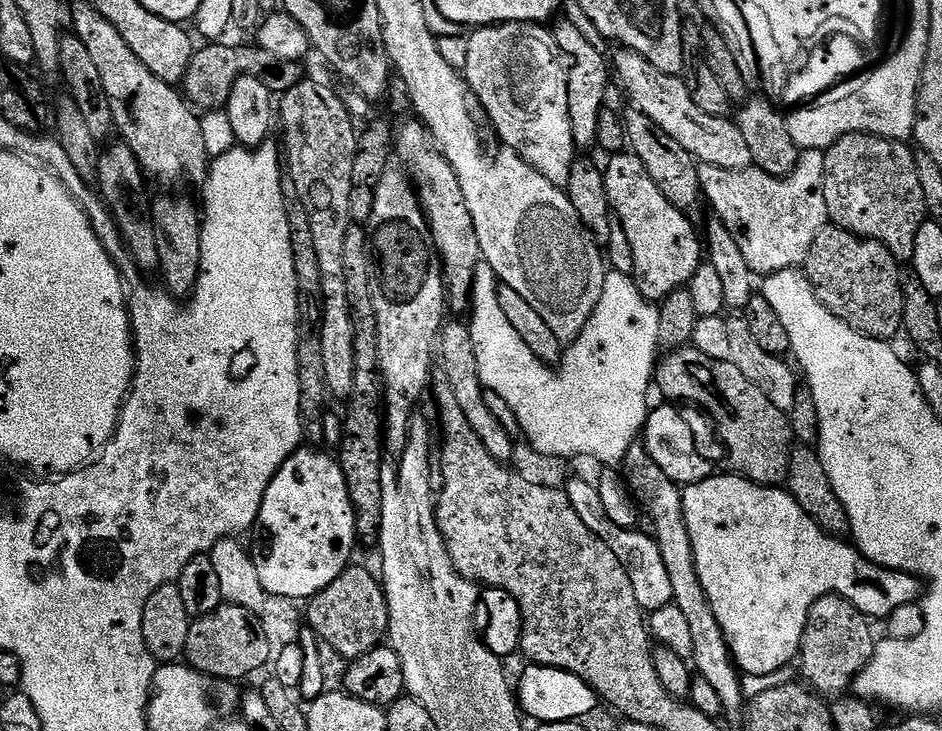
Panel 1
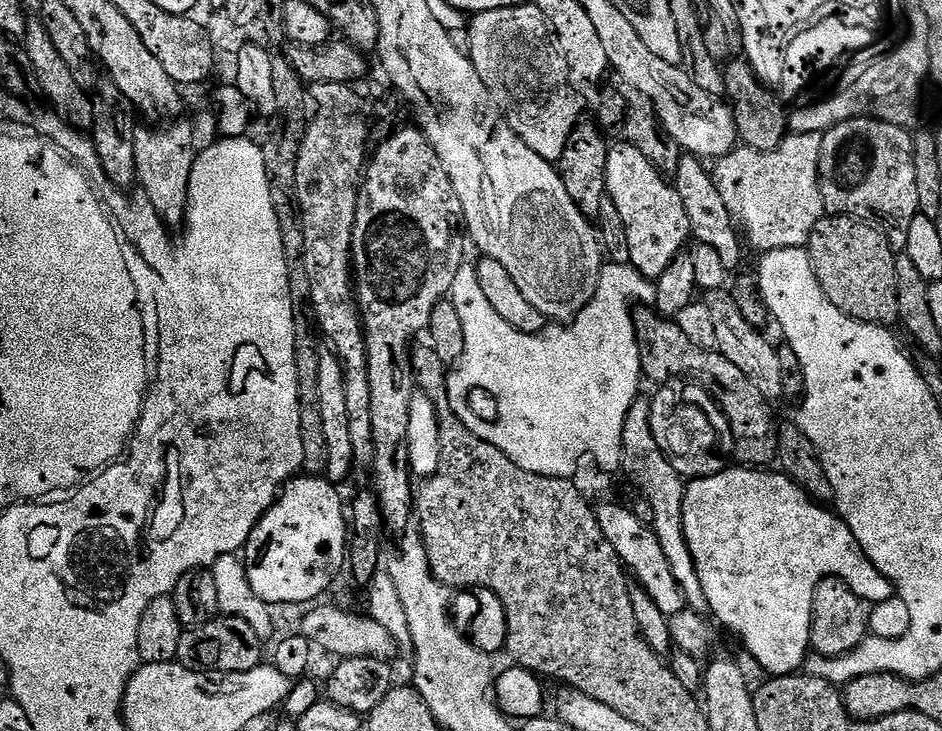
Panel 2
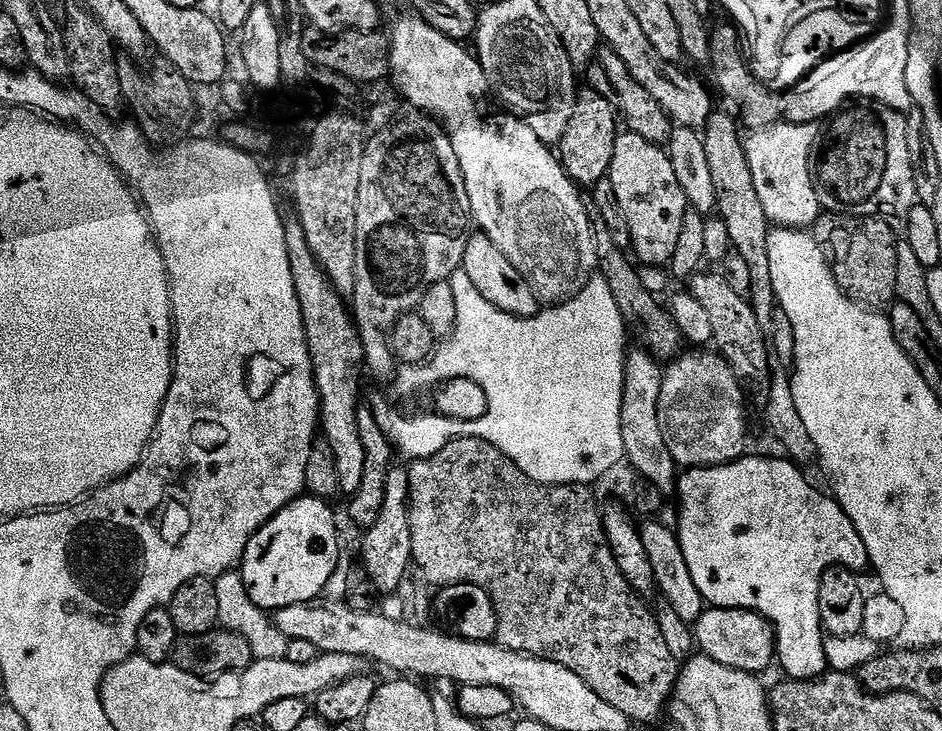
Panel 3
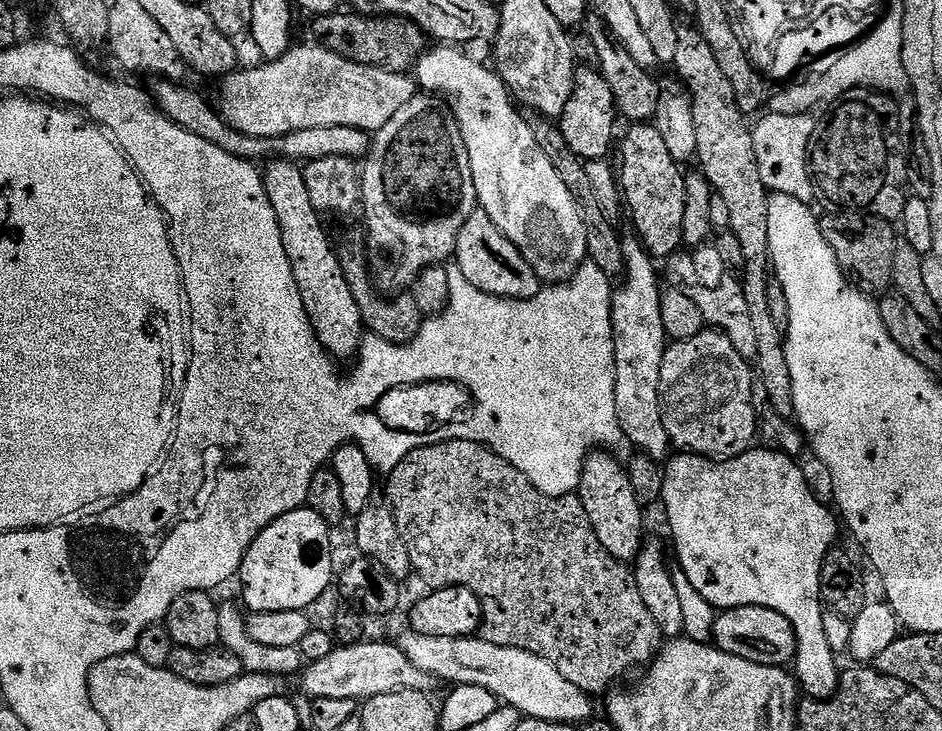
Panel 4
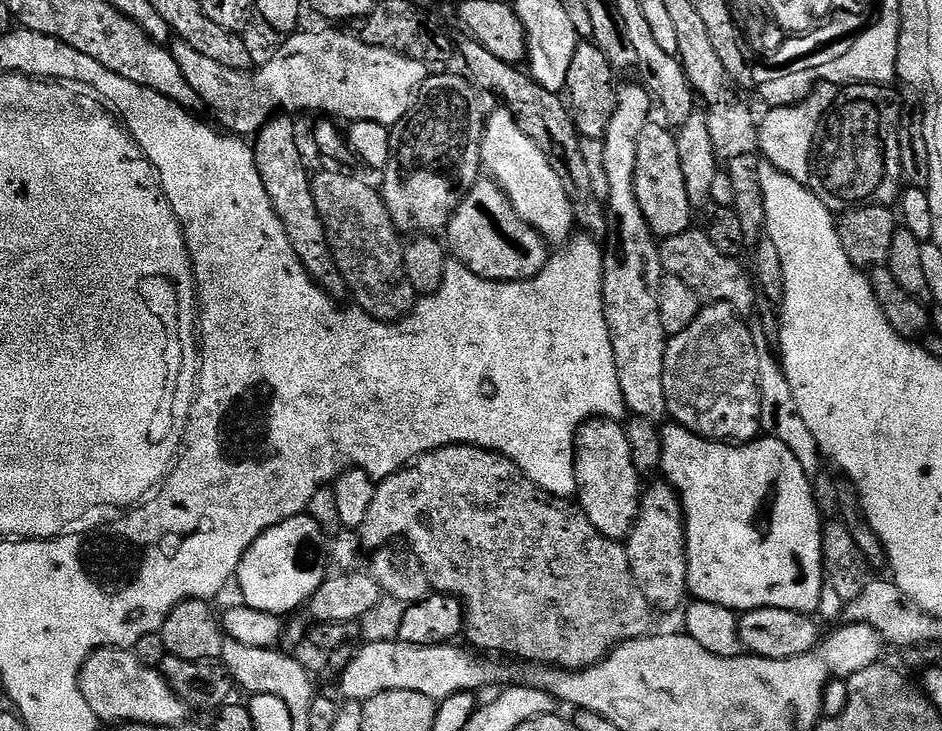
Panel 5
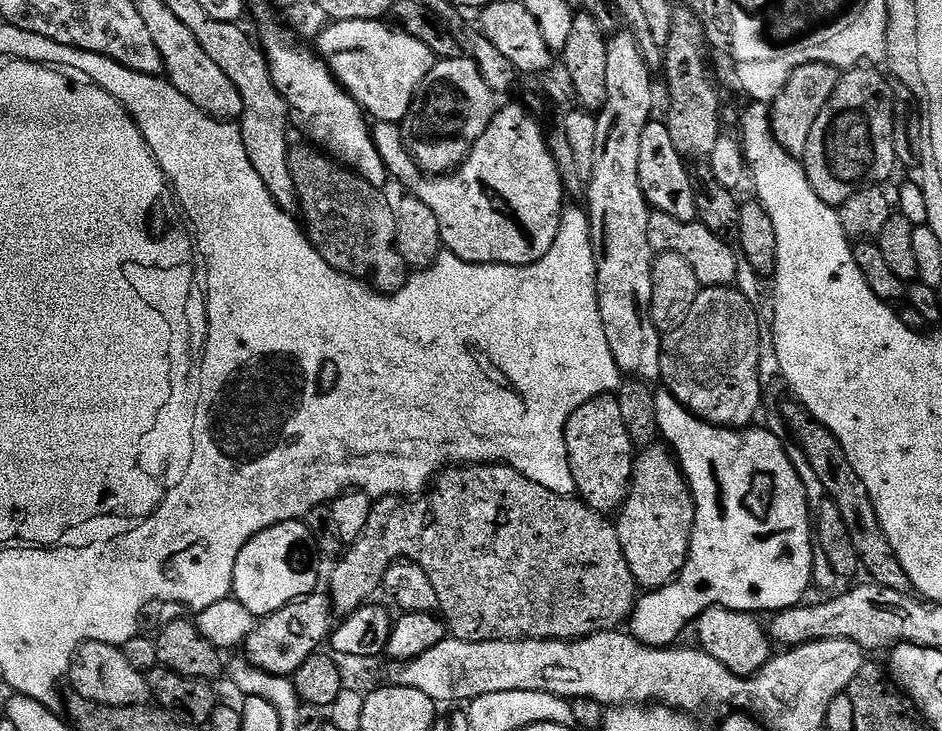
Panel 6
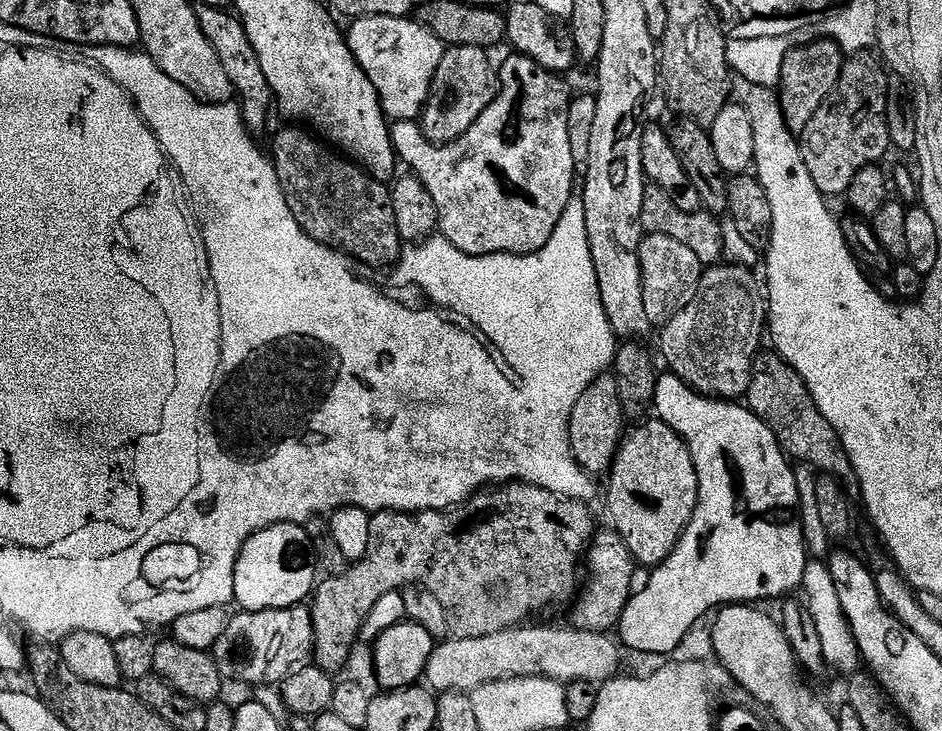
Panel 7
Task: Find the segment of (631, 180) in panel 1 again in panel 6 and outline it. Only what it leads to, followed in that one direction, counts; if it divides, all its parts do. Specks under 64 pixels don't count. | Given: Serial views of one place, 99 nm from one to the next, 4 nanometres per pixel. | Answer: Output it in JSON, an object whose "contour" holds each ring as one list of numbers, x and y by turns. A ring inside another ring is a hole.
{"contour":[[653,118,649,120,642,130,642,142,638,142,638,182,642,186,642,194,648,199,649,209,670,214,670,218,678,218,678,222,690,222,697,219,696,202,698,188,694,183,693,173,688,172,686,158,678,154,678,146,674,146,674,138,670,138,670,130,663,119]]}

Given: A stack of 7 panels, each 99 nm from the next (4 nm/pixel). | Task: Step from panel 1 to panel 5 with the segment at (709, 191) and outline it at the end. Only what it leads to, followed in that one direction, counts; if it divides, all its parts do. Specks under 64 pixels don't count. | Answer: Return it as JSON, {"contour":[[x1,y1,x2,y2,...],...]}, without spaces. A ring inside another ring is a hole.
{"contour":[[820,81,814,85,805,100,791,104,788,108,768,108,765,116,761,115,758,120,761,157,790,178,801,182,807,181,812,175,812,147,816,144,820,123,840,94,841,89,837,85]]}

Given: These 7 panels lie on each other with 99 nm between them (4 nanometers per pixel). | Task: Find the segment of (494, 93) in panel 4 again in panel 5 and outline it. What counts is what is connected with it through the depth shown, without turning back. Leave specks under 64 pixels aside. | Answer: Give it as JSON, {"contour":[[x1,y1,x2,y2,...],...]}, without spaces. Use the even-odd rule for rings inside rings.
{"contour":[[500,106,497,112,484,121,484,137,480,151,480,163,483,171,510,198,518,218,534,230,538,230,549,245,560,246,573,235,576,219,562,187,562,177,546,162,546,154,534,146,534,142,513,120,508,109]]}

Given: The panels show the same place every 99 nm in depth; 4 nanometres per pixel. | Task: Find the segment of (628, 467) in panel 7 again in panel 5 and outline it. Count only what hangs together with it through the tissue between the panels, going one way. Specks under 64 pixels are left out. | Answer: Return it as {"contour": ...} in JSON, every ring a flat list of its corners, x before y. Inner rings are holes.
{"contour":[[667,482,652,484,643,489,640,497,640,509,636,515,634,526,630,530,626,541,630,570,634,574,634,582,638,582,638,590,646,594,646,602,653,609,672,612,685,603,684,596,689,595,688,590,688,543,684,529,684,507,680,505,680,495,676,489]]}

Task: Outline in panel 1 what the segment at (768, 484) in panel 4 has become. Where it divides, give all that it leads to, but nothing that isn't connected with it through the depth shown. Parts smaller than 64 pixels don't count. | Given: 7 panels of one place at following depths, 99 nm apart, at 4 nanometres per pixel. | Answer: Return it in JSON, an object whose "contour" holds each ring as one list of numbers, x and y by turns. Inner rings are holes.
{"contour":[[713,474,702,482,687,485,683,489,684,517,686,518,686,526,690,530,690,542,694,550,694,562,700,575,702,590,706,590,706,598,714,610,714,618,718,618,718,626,722,626,728,648,732,652,732,658,741,673,747,674,749,672,752,676,772,676,779,668,786,667,791,660,793,663,800,651,804,627,808,621,808,611,814,606,814,602,818,598,830,595,841,596,850,601,861,614,869,618,875,618,875,616,886,618,890,614,894,614,894,610,898,610,898,606,914,604,921,599,922,584,917,577,911,576,909,572,895,572,892,568,884,568,880,564,875,564,873,560,864,557,859,548,853,546,847,539,832,536,826,530,822,530,818,526,818,522,814,522,814,518,810,518,810,514,806,514,806,510,802,510,802,506,798,506,798,502,794,502,794,498,783,487,755,484,742,475,731,475]]}

